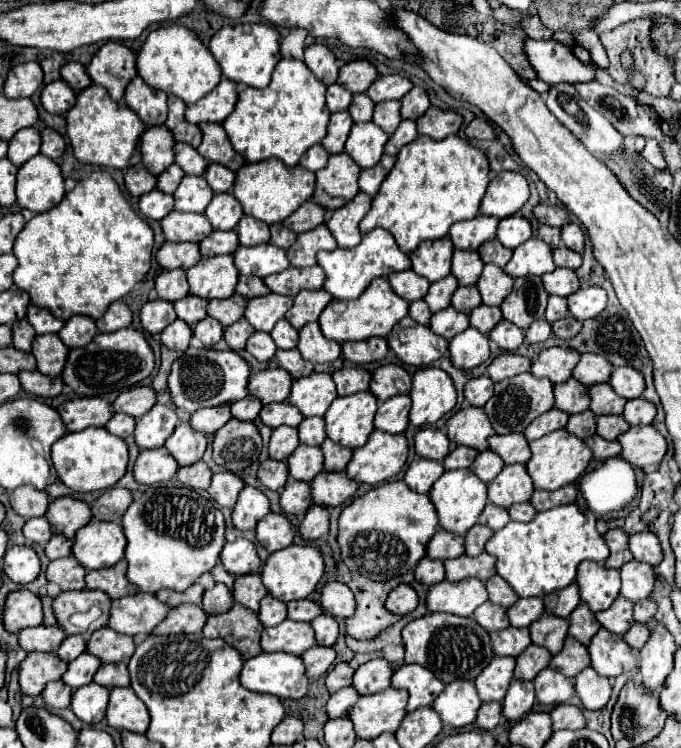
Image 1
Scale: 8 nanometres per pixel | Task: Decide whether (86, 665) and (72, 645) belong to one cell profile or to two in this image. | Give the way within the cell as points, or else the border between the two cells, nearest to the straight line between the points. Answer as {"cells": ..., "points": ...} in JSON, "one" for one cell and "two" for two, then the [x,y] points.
{"cells":"two","points":[[68,663],[72,662],[73,660],[75,660],[75,658],[77,658],[77,656],[80,656],[81,654],[83,654],[83,652],[86,651]]}

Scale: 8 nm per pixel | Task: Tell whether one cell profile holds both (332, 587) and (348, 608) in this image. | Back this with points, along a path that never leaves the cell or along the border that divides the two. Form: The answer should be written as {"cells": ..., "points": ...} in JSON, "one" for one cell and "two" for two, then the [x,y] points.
{"cells":"one","points":[[344,594]]}

